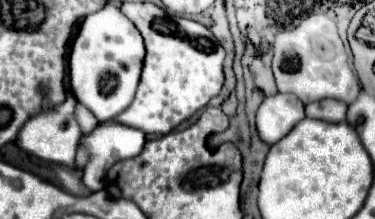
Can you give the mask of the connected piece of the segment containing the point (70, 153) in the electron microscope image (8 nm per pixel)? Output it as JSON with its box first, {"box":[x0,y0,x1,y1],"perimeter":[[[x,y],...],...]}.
{"box":[18,93,80,167],"perimeter":[[[72,93],[66,95],[66,101],[58,107],[54,107],[52,111],[44,111],[34,115],[30,121],[26,121],[26,125],[22,127],[20,135],[18,135],[18,147],[24,149],[30,155],[36,155],[44,161],[52,161],[52,163],[64,163],[68,167],[76,167],[76,143],[80,139],[80,127],[74,119],[74,105],[76,105],[76,97]]]}

